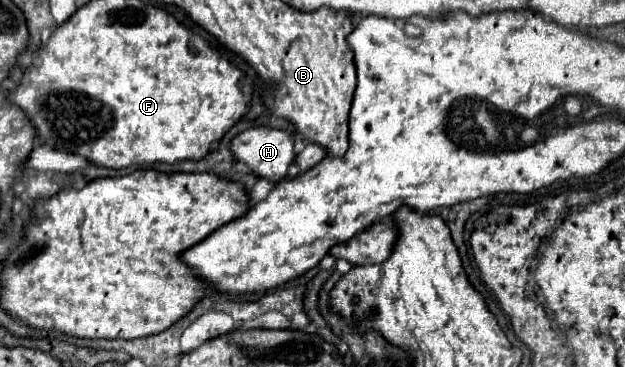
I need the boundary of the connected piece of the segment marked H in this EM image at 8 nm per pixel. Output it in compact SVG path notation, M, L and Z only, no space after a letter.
M248 128L232 138L230 152L236 160L244 162L258 178L278 182L286 176L294 160L292 136L276 128Z

